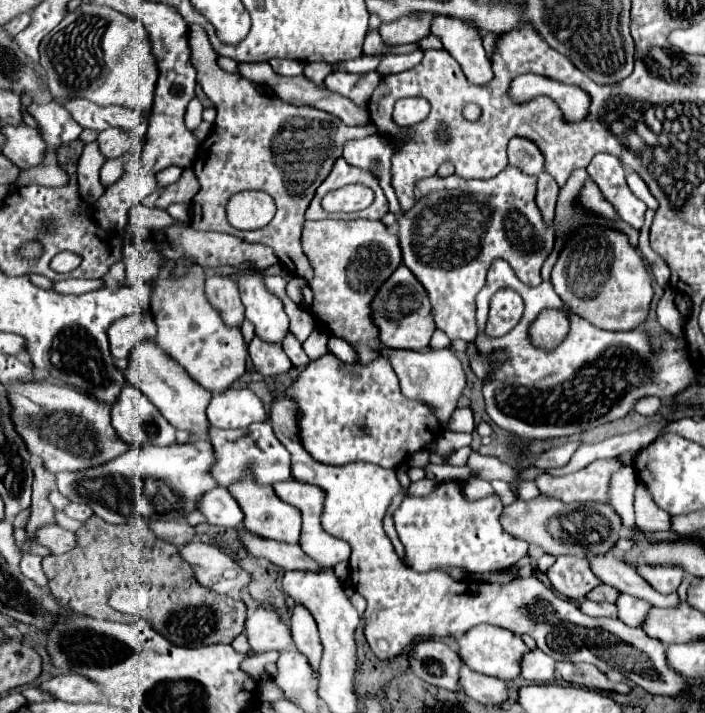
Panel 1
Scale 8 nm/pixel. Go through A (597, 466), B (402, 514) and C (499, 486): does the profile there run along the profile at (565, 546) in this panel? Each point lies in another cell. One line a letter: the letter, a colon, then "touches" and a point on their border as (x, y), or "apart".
A: touches (573, 502)
B: touches (509, 532)
C: touches (510, 503)

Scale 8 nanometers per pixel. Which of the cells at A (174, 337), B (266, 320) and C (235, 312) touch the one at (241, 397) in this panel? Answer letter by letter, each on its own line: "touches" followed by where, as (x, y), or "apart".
A: touches (223, 390)
B: apart
C: apart

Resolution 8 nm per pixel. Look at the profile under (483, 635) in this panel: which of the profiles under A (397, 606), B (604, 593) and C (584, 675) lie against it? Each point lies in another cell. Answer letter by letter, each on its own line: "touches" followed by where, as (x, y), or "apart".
A: touches (494, 626)
B: apart
C: apart

